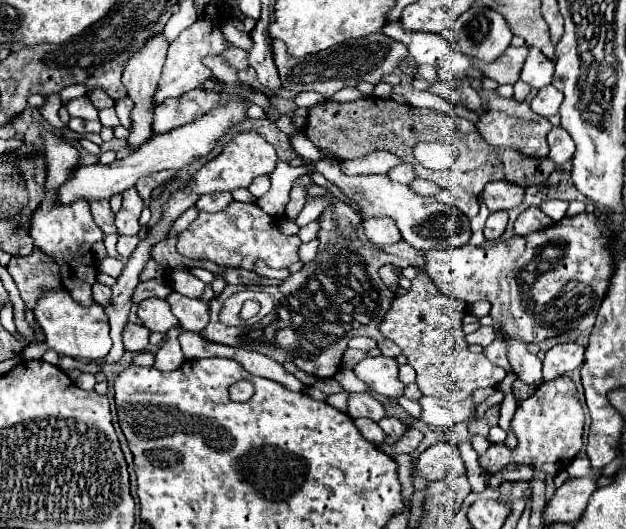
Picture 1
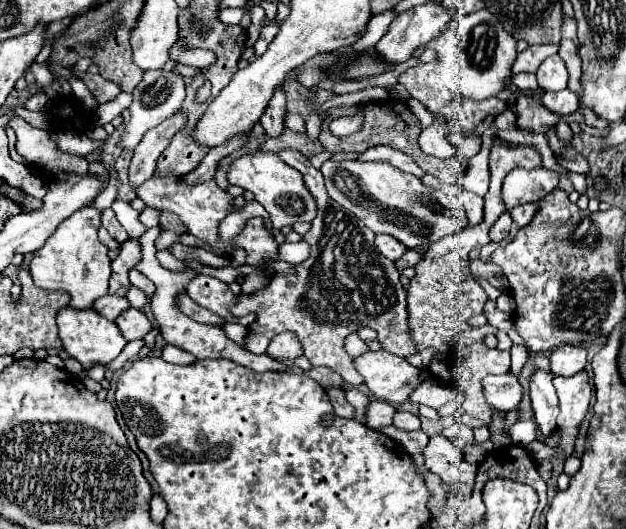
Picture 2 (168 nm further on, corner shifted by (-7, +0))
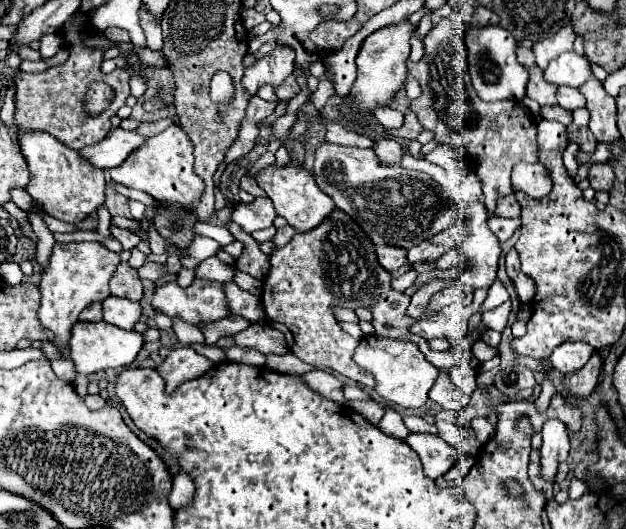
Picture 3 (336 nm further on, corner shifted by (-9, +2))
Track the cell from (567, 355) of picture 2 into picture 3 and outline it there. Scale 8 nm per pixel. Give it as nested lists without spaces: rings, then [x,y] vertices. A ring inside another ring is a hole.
[[[564,342],[552,352],[550,364],[562,374],[570,374],[580,370],[590,360],[592,352],[594,348],[584,342]]]

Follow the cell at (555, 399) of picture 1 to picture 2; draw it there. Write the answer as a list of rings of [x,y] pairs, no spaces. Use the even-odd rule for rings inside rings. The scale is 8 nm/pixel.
[[[578,372],[576,376],[570,376],[570,378],[554,376],[554,382],[556,382],[556,394],[560,400],[558,426],[562,428],[562,438],[560,438],[560,448],[550,450],[550,454],[558,458],[568,458],[572,454],[572,448],[578,436],[578,426],[588,412],[592,388],[588,384],[586,372]]]

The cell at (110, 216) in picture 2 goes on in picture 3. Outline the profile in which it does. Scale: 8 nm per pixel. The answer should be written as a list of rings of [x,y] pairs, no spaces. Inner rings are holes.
[[[110,226],[110,232],[112,232],[112,236],[122,244],[122,248],[124,250],[132,250],[138,242],[140,242],[140,238],[136,236],[136,234],[132,234],[130,230],[122,230],[122,228],[118,228],[118,226]]]

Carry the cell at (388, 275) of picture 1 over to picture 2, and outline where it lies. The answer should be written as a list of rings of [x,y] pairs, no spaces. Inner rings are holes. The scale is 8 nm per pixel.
[[[406,250],[406,252],[402,254],[402,258],[396,262],[396,268],[398,268],[398,270],[404,270],[404,268],[408,268],[408,266],[416,266],[416,264],[420,262],[420,258],[422,258],[420,252],[416,252],[416,250]]]

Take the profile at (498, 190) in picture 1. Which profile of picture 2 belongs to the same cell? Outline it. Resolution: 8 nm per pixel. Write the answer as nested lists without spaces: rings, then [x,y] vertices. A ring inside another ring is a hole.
[[[514,168],[506,178],[502,186],[502,198],[506,202],[506,208],[514,208],[518,204],[528,202],[540,202],[546,194],[550,194],[558,186],[558,172],[540,168],[540,170],[524,170]]]

